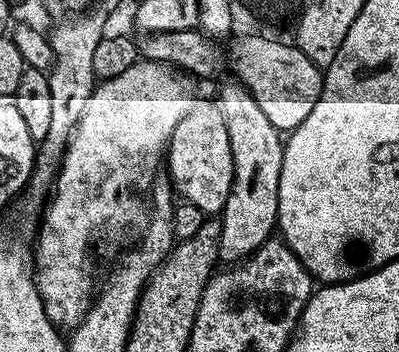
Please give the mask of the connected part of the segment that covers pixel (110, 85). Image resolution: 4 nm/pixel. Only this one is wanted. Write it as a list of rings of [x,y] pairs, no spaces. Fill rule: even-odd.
[[[137,61],[133,67],[126,69],[126,73],[120,73],[118,77],[114,77],[113,79],[103,80],[93,90],[90,101],[86,101],[86,109],[82,109],[82,117],[78,121],[74,133],[68,138],[68,146],[64,148],[63,156],[58,164],[58,170],[55,172],[54,186],[50,192],[50,198],[47,200],[46,206],[42,211],[44,220],[41,221],[40,232],[36,235],[36,247],[34,243],[34,274],[36,276],[36,284],[38,285],[38,293],[42,297],[42,305],[46,309],[46,317],[57,329],[71,329],[78,326],[84,320],[84,314],[87,313],[89,307],[94,302],[92,271],[88,268],[88,262],[92,259],[92,246],[99,239],[106,238],[107,235],[116,235],[119,231],[132,231],[136,226],[138,226],[137,228],[141,226],[142,220],[146,215],[146,199],[145,196],[143,199],[140,194],[143,191],[145,194],[151,188],[158,175],[156,170],[159,167],[161,170],[162,164],[165,162],[168,142],[172,139],[174,129],[178,129],[178,121],[182,121],[182,117],[186,117],[186,113],[190,113],[190,109],[194,104],[192,87],[187,81],[189,82],[177,68],[169,66],[166,63]]]

